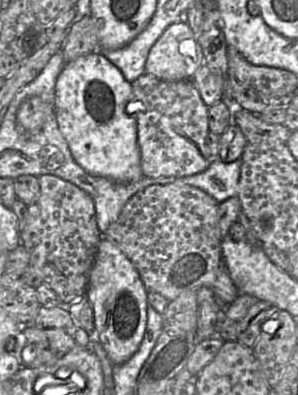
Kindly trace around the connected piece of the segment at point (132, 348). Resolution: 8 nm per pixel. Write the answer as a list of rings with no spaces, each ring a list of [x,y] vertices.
[[[102,238],[89,274],[85,296],[89,299],[93,308],[95,327],[91,336],[102,344],[109,360],[114,365],[120,365],[128,361],[141,345],[146,328],[147,294],[148,292],[133,263],[117,246],[106,238]]]

